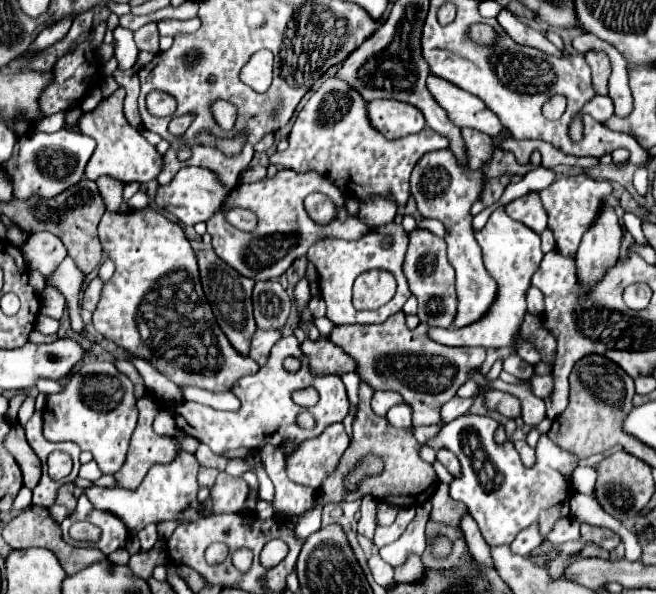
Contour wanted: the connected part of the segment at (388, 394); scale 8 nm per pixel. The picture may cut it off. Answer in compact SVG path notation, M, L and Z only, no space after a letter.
M375 391L375 397L373 397L373 411L377 415L385 415L393 405L397 403L403 403L403 397L395 391Z

